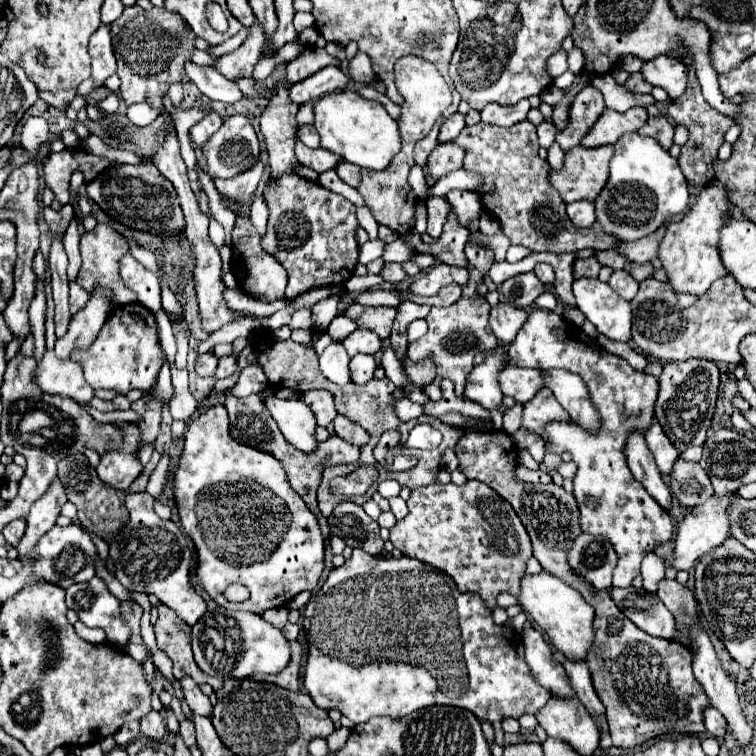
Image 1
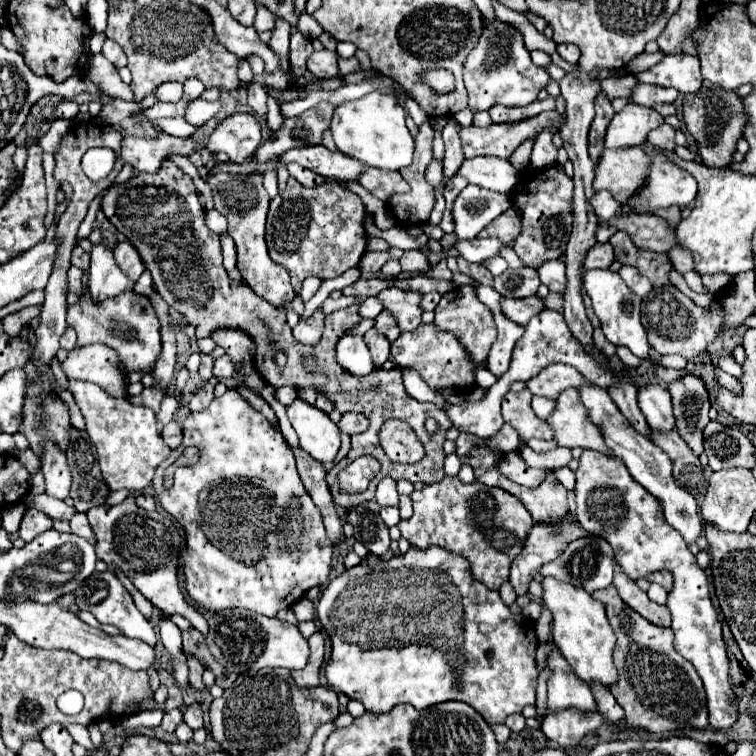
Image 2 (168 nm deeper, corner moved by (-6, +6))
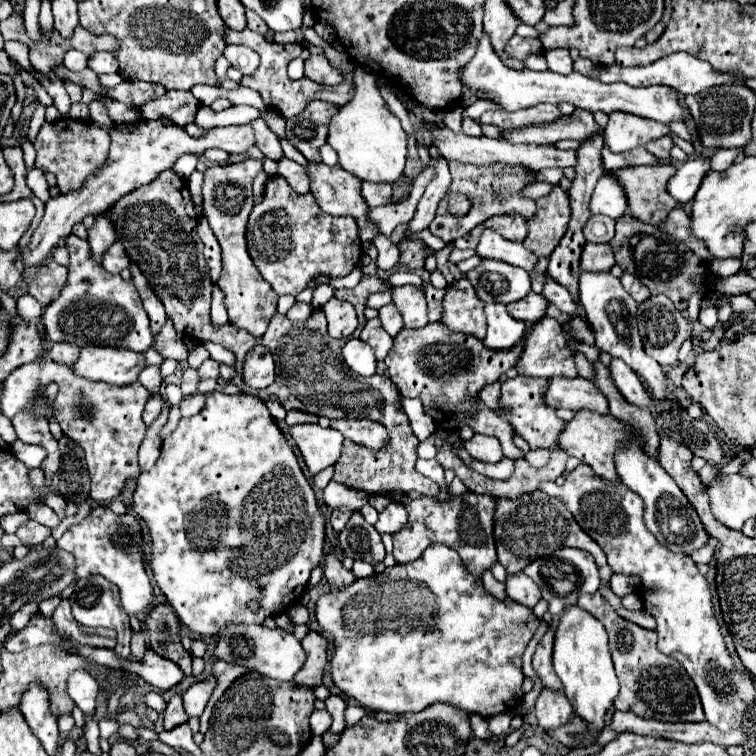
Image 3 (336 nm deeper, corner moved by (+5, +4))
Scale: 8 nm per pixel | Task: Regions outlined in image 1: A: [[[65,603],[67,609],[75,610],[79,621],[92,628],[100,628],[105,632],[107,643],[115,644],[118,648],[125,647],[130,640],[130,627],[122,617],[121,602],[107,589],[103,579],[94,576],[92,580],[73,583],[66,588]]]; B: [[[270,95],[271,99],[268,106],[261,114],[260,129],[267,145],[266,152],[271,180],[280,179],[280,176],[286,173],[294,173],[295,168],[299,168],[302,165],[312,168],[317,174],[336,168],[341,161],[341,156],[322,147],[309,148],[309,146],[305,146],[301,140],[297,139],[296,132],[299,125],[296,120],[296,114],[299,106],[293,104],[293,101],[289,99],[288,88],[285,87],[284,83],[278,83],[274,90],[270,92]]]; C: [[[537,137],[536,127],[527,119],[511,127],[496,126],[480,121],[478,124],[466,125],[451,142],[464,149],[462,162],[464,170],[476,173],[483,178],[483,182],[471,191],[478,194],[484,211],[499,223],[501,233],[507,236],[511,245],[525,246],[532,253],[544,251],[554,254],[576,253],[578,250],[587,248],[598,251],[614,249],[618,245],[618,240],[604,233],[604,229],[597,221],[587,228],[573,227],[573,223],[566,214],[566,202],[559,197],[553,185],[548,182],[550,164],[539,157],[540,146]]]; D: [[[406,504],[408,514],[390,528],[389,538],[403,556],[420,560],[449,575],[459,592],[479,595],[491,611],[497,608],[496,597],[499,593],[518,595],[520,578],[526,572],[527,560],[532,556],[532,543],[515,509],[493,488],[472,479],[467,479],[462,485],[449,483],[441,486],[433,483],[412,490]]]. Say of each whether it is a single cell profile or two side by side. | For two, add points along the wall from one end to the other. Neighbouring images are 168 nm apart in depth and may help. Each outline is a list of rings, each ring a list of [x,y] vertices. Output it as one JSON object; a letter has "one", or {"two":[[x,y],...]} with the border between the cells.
{"A":"one","B":{"two":[[297,139],[293,146],[293,153],[301,165]]},"C":"one","D":"one"}

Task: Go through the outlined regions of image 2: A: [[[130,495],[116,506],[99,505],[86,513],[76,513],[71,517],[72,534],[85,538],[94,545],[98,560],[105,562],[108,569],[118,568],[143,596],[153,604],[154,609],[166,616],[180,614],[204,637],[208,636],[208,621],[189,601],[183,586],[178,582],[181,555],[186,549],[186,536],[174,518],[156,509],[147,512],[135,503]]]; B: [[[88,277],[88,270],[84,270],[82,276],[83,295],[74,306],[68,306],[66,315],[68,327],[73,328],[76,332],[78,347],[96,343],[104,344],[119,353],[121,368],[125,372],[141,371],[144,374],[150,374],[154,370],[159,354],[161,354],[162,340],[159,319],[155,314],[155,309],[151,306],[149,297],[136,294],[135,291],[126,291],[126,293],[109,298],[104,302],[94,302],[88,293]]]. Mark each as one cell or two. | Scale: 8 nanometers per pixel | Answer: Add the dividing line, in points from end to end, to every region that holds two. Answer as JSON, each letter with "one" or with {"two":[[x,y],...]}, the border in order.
{"A":{"two":[[86,513],[86,520],[95,539],[94,545]]},"B":"one"}

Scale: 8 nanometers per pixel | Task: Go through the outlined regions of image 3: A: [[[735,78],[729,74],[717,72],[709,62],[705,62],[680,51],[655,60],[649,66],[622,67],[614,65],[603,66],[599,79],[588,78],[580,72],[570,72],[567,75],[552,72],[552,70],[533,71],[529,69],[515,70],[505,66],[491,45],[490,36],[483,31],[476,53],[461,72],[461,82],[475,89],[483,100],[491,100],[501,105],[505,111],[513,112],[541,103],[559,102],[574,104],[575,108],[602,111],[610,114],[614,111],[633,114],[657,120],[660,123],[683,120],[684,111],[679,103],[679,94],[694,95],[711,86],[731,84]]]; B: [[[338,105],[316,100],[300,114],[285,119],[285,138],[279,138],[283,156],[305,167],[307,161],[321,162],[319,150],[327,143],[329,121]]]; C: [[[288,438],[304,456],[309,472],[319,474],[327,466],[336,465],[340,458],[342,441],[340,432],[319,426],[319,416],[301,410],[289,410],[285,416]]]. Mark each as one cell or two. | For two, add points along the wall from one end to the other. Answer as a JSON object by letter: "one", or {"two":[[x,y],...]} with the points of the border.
{"A":{"two":[[598,79],[605,82],[623,81],[634,86],[668,85],[679,93]]},"B":{"two":[[286,139],[297,149],[307,160]]},"C":{"two":[[316,423],[300,422],[288,425]]}}

